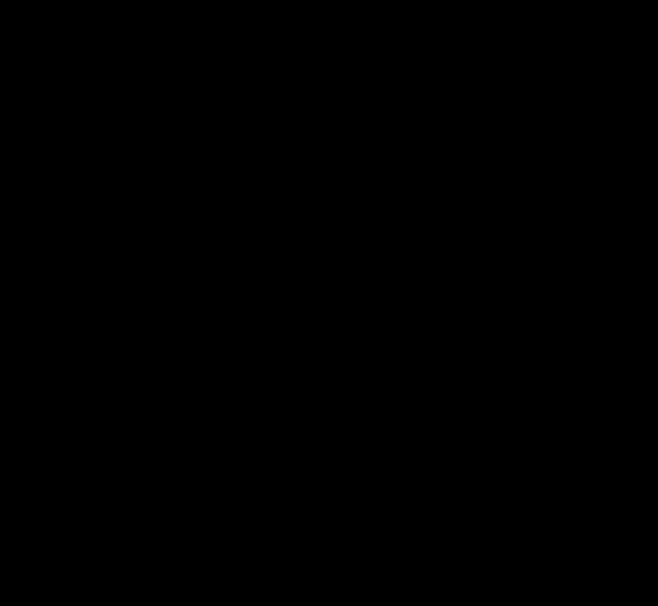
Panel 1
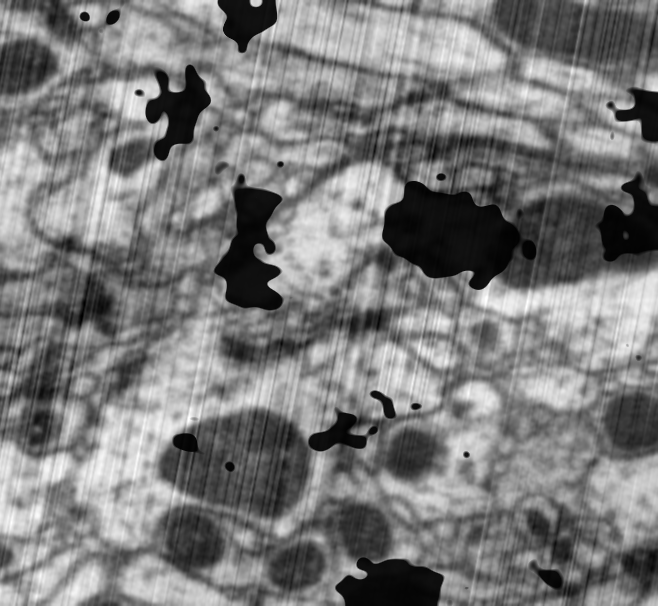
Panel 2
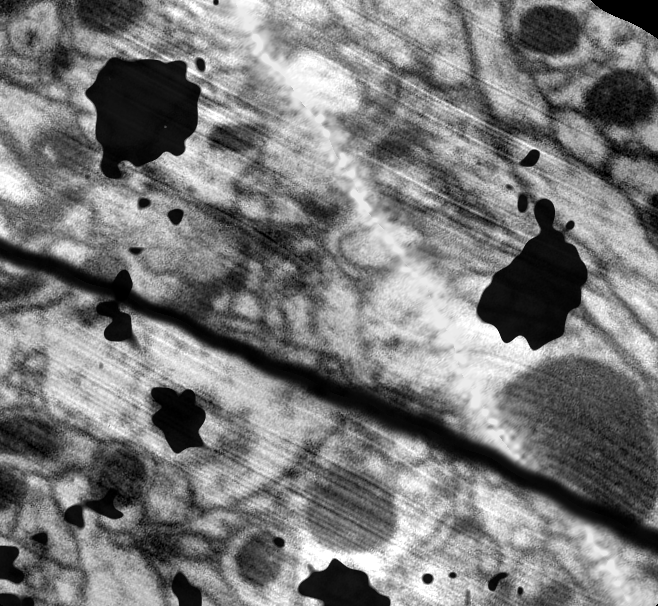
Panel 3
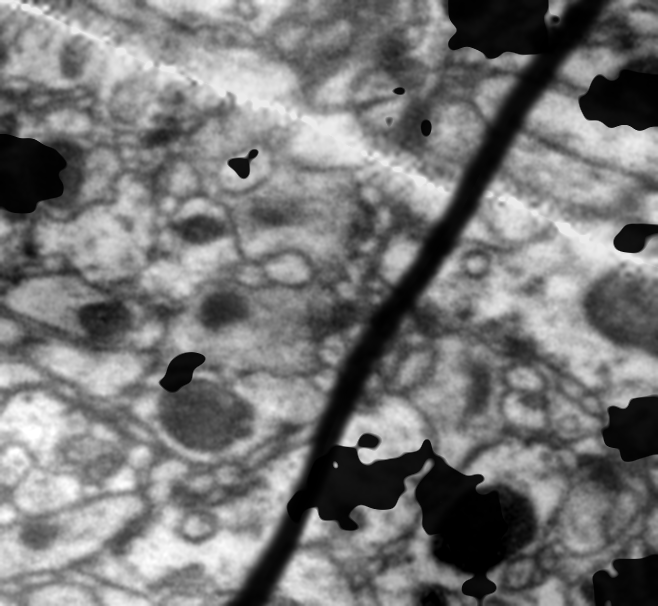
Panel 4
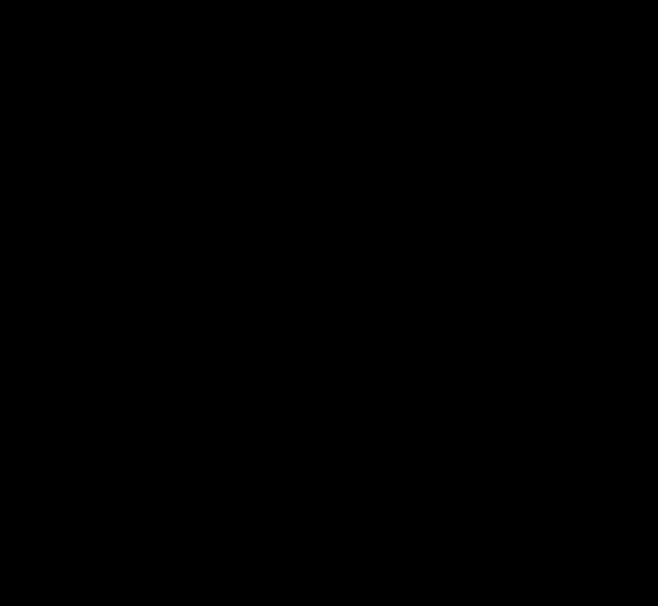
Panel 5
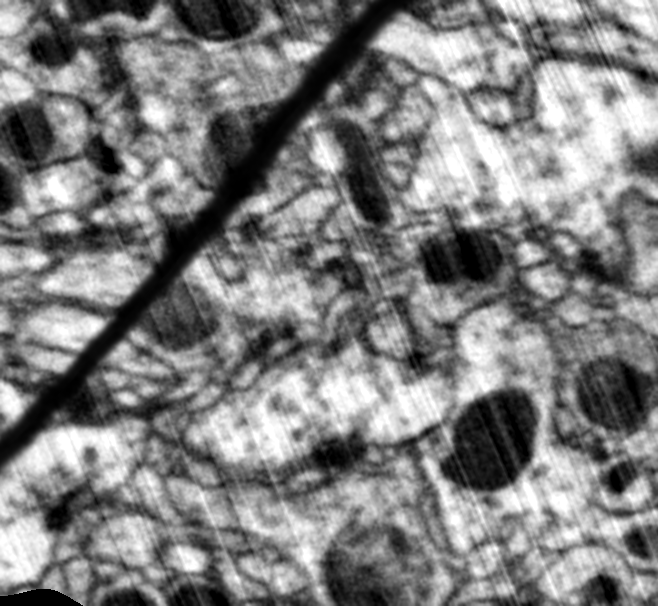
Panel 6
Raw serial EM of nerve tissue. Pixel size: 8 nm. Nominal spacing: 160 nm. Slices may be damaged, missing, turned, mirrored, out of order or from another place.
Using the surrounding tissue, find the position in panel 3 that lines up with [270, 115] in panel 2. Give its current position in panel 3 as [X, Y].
[393, 159]

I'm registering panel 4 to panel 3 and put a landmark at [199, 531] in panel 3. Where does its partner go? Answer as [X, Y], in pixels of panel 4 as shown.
[360, 603]

